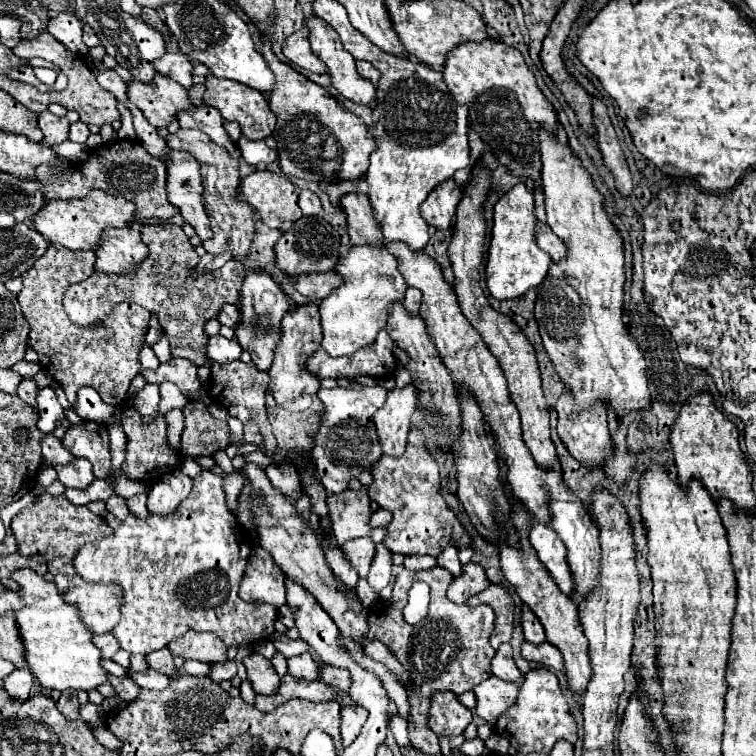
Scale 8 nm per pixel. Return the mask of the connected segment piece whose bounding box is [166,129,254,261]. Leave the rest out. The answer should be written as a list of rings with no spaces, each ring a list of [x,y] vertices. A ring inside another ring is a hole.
[[[178,129],[176,133],[170,133],[166,141],[168,141],[170,149],[188,151],[200,163],[200,173],[202,173],[202,183],[204,183],[202,201],[204,201],[204,209],[206,209],[206,213],[212,221],[212,229],[214,229],[214,237],[210,241],[202,243],[204,249],[208,253],[230,251],[236,261],[244,261],[250,253],[250,243],[254,239],[254,215],[248,205],[242,205],[236,201],[236,191],[238,191],[238,183],[240,183],[238,159],[230,157],[230,153],[224,147],[216,145],[206,133],[202,133],[198,129]]]

